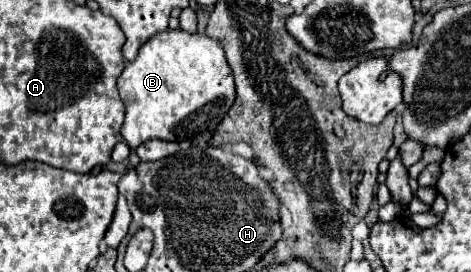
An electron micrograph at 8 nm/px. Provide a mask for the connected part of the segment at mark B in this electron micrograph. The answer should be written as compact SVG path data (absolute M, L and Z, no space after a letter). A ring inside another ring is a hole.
M167 28L145 42L137 58L121 72L117 88L125 104L121 136L131 150L151 138L209 142L237 98L233 70L225 60L221 42L199 32L189 34L181 28Z

